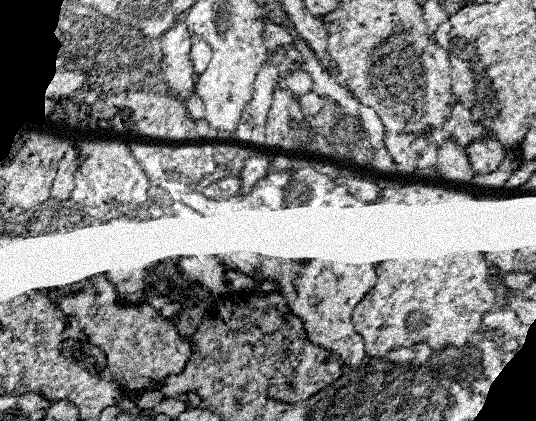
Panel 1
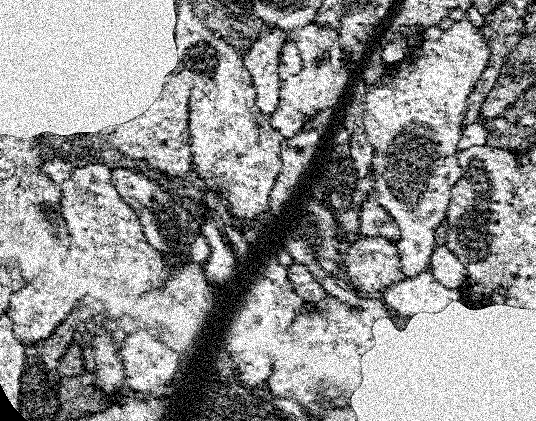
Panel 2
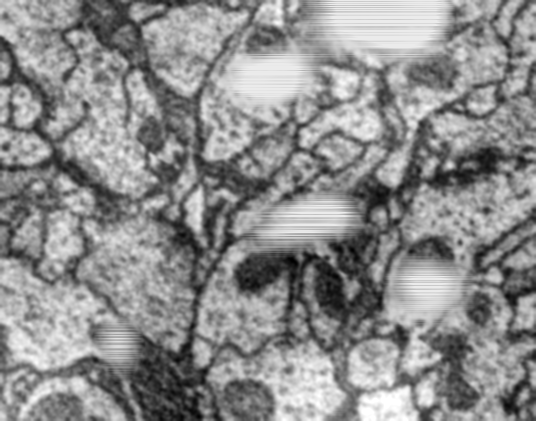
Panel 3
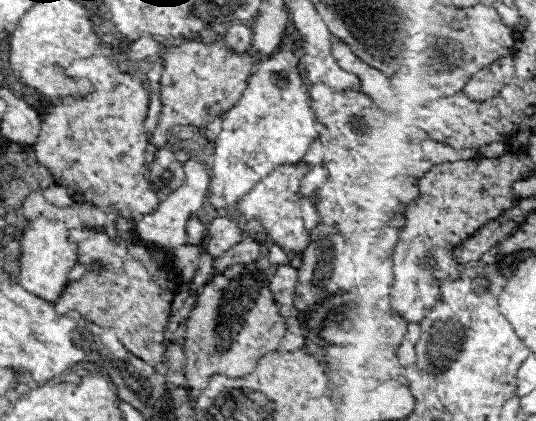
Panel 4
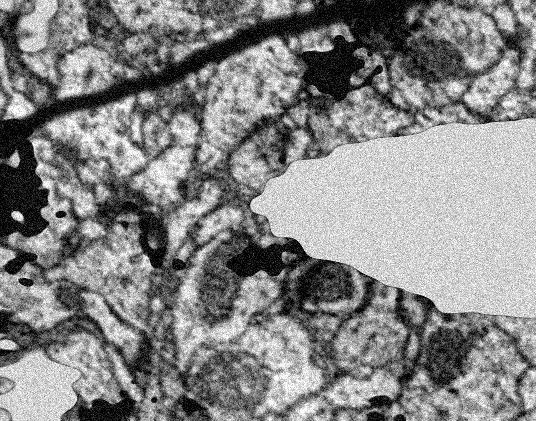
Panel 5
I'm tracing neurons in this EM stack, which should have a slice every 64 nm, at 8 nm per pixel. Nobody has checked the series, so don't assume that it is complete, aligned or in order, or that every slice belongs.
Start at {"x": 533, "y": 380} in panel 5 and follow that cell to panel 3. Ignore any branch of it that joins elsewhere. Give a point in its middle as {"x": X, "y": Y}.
{"x": 525, "y": 394}

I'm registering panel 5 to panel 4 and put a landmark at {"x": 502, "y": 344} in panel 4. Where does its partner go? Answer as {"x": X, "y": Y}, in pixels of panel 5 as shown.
{"x": 503, "y": 360}

